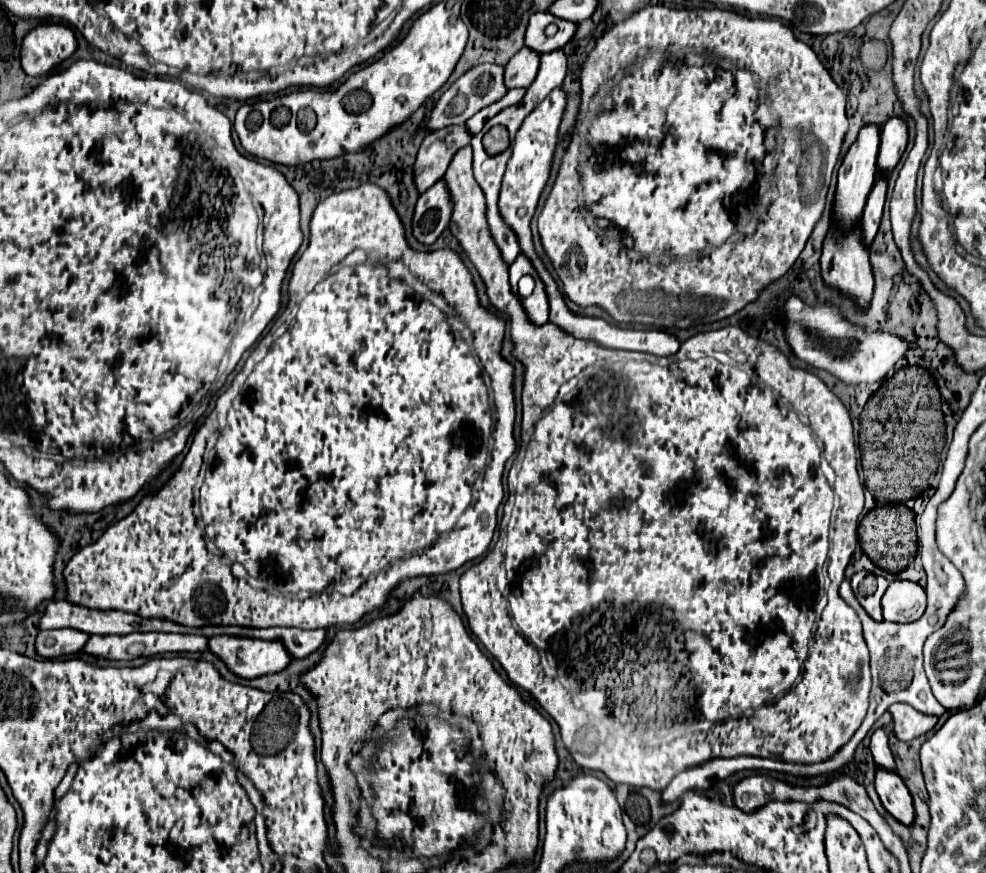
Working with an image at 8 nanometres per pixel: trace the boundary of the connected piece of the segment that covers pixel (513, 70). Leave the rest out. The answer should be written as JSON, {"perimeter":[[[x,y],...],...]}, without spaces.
{"perimeter":[[[521,48],[521,52],[517,52],[513,60],[509,60],[509,64],[505,66],[505,86],[529,88],[529,84],[533,84],[537,76],[539,64],[541,56],[537,52],[533,52],[531,48]]]}

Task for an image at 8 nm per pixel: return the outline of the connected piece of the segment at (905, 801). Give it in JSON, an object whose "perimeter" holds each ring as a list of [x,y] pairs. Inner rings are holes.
{"perimeter":[[[877,770],[875,788],[877,788],[877,794],[879,794],[879,798],[889,814],[893,814],[899,822],[903,822],[907,826],[913,824],[915,814],[913,814],[911,794],[897,772]]]}

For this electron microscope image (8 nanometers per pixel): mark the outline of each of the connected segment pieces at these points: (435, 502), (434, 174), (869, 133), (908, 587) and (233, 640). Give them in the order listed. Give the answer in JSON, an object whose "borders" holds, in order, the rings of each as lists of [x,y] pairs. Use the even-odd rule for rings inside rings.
{"borders":[[[[361,184],[361,186],[357,186],[357,188],[347,188],[347,190],[341,190],[341,192],[335,192],[335,194],[331,194],[331,196],[327,196],[325,200],[321,200],[319,204],[317,204],[317,208],[315,208],[315,212],[313,212],[313,216],[311,216],[311,222],[309,222],[309,232],[311,232],[311,238],[309,238],[309,246],[307,246],[307,250],[299,256],[299,260],[295,262],[295,266],[293,266],[293,272],[291,272],[291,280],[289,280],[288,285],[288,295],[290,299],[302,299],[308,292],[307,296],[301,300],[301,304],[299,304],[299,312],[297,312],[297,316],[295,316],[295,320],[293,320],[293,324],[289,326],[289,330],[283,334],[283,336],[279,336],[273,344],[271,344],[271,348],[267,350],[267,356],[253,368],[253,372],[249,374],[249,378],[247,378],[247,382],[245,382],[245,386],[243,386],[243,390],[239,392],[239,396],[233,400],[233,404],[231,404],[231,408],[229,408],[229,412],[227,412],[227,424],[225,424],[225,428],[221,428],[219,430],[219,436],[217,436],[217,442],[215,442],[215,448],[211,450],[211,454],[209,454],[209,464],[207,464],[207,472],[205,472],[205,480],[203,480],[203,484],[201,484],[201,464],[203,464],[203,454],[205,454],[205,447],[207,440],[205,440],[205,436],[199,436],[199,432],[195,432],[197,436],[194,435],[195,440],[193,440],[190,450],[185,456],[185,460],[183,460],[183,464],[175,470],[175,474],[157,490],[157,492],[151,492],[151,494],[147,494],[145,498],[143,498],[143,502],[139,502],[139,506],[137,506],[137,510],[133,510],[129,516],[127,516],[127,522],[125,520],[119,520],[119,522],[115,522],[113,526],[109,526],[107,530],[105,530],[105,534],[97,540],[97,542],[93,542],[93,544],[89,544],[89,546],[85,546],[85,548],[81,548],[71,560],[69,560],[69,564],[67,564],[67,568],[65,568],[65,580],[67,580],[67,600],[71,600],[73,604],[81,604],[81,606],[87,606],[87,608],[97,608],[97,610],[125,610],[125,612],[133,612],[133,614],[139,614],[139,616],[143,616],[143,618],[167,618],[167,620],[173,620],[173,622],[179,622],[179,624],[189,624],[189,626],[207,626],[207,624],[237,624],[237,626],[251,626],[251,628],[269,628],[269,626],[293,626],[293,628],[303,628],[303,630],[315,630],[315,628],[329,628],[329,626],[345,626],[345,624],[357,624],[365,614],[369,614],[369,612],[373,612],[373,610],[381,610],[385,604],[387,604],[387,600],[391,598],[391,592],[403,582],[403,580],[409,580],[409,578],[417,578],[417,576],[431,576],[431,574],[445,574],[445,572],[451,572],[451,570],[457,570],[459,566],[463,566],[465,562],[469,562],[469,560],[475,560],[475,558],[479,558],[479,556],[483,556],[485,552],[487,552],[487,548],[489,548],[489,544],[491,544],[491,538],[493,538],[493,532],[495,532],[495,526],[497,526],[497,506],[499,506],[499,500],[503,501],[504,498],[504,489],[503,484],[501,484],[501,476],[503,476],[503,471],[505,468],[505,462],[513,456],[513,452],[517,450],[517,442],[515,442],[515,436],[513,436],[513,422],[515,422],[515,396],[513,396],[513,378],[515,378],[515,368],[513,368],[513,364],[509,362],[509,360],[505,360],[503,356],[501,356],[501,348],[503,348],[503,338],[505,338],[505,320],[501,318],[501,316],[497,316],[493,310],[489,310],[489,308],[485,308],[485,306],[481,306],[481,302],[479,302],[479,298],[477,298],[477,286],[475,286],[475,282],[473,282],[473,276],[471,276],[471,272],[469,272],[469,268],[465,266],[465,262],[461,260],[461,254],[459,252],[453,252],[453,250],[447,250],[447,248],[441,248],[441,250],[433,250],[433,252],[419,252],[419,250],[413,250],[409,244],[407,244],[407,240],[405,240],[405,224],[401,222],[401,218],[399,218],[399,214],[397,214],[397,210],[393,208],[393,202],[389,200],[389,194],[383,190],[383,188],[377,188],[377,184]],[[355,248],[363,248],[363,250],[367,250],[367,254],[369,254],[369,258],[373,258],[373,260],[381,260],[383,256],[387,256],[391,262],[395,262],[395,260],[405,260],[405,264],[407,264],[407,268],[411,270],[411,272],[415,272],[417,274],[417,278],[421,278],[421,280],[425,280],[425,282],[429,282],[431,284],[431,288],[433,290],[439,290],[439,292],[443,292],[443,296],[447,298],[447,302],[451,302],[451,304],[455,304],[455,312],[467,322],[467,326],[473,330],[473,338],[475,338],[475,346],[473,346],[473,350],[477,352],[477,356],[481,358],[481,362],[483,362],[483,366],[485,366],[485,370],[489,372],[489,376],[491,376],[491,380],[493,380],[493,392],[495,392],[495,404],[497,404],[497,422],[495,422],[495,430],[493,430],[494,426],[494,419],[493,419],[493,410],[491,410],[491,400],[489,400],[489,392],[487,392],[487,386],[485,386],[485,382],[483,382],[483,370],[481,370],[481,366],[477,364],[477,360],[475,360],[475,356],[471,354],[471,350],[469,350],[469,344],[457,334],[457,332],[453,332],[451,328],[449,328],[449,314],[447,312],[441,312],[435,304],[431,304],[429,300],[415,300],[415,296],[413,296],[413,288],[409,286],[409,284],[405,284],[403,280],[399,280],[399,278],[391,278],[389,276],[389,270],[387,270],[387,266],[383,266],[383,264],[377,264],[377,262],[373,262],[373,260],[367,260],[365,264],[357,264],[357,266],[339,266],[339,268],[335,268],[325,280],[321,280],[321,276],[325,274],[325,272],[329,272],[331,270],[331,266],[333,264],[337,264],[337,262],[341,262],[351,250],[355,250]],[[463,422],[471,422],[473,424],[473,428],[469,428],[469,436],[471,436],[471,440],[469,442],[465,442],[465,446],[461,446],[461,442],[459,442],[459,438],[457,438],[457,432],[459,432],[459,426],[463,424]],[[493,431],[493,440],[495,440],[495,448],[493,448],[493,452],[491,452],[491,464],[489,464],[489,470],[487,470],[487,474],[485,474],[481,492],[476,494],[473,492],[475,489],[473,488],[473,484],[475,484],[475,480],[479,478],[477,476],[477,472],[483,472],[485,470],[485,464],[483,464],[483,444],[487,444],[491,438]],[[197,508],[199,508],[199,512],[201,512],[201,516],[197,518],[193,512],[197,512]]],[[[463,124],[433,130],[425,136],[425,140],[421,142],[419,154],[417,154],[417,162],[413,166],[415,184],[419,192],[425,192],[445,174],[455,152],[467,146],[471,138],[473,134],[469,134],[469,130]]],[[[865,124],[859,130],[859,136],[855,140],[855,144],[847,150],[841,168],[839,168],[839,184],[837,184],[837,194],[835,194],[835,206],[833,212],[841,224],[841,228],[851,228],[865,206],[867,194],[875,182],[875,174],[877,174],[877,152],[879,152],[879,144],[881,144],[881,124]]],[[[893,580],[883,594],[883,620],[889,622],[915,622],[925,612],[925,588],[911,580]]],[[[213,636],[209,640],[209,650],[217,654],[241,678],[277,674],[285,670],[293,660],[279,640]]]]}

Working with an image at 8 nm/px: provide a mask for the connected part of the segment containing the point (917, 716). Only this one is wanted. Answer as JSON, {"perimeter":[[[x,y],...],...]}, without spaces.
{"perimeter":[[[893,704],[889,712],[893,714],[895,736],[905,742],[931,732],[939,720],[937,716],[925,716],[923,712],[917,712],[915,708],[909,708],[907,704]]]}

